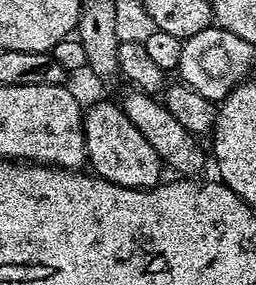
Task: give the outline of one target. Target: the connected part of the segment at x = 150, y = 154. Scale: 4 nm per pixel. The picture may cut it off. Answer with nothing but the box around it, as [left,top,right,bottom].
[83,101,163,189]

